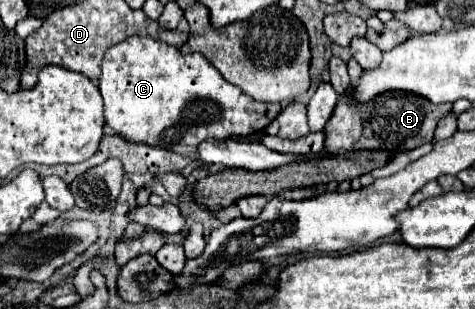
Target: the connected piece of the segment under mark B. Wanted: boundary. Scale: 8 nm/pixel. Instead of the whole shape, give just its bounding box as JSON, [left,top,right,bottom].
[325,95,451,153]

